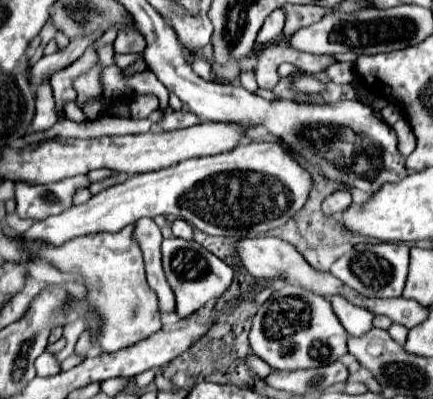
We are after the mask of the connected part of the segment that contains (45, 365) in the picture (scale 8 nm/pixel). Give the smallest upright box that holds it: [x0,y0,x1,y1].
[36,351,60,377]

